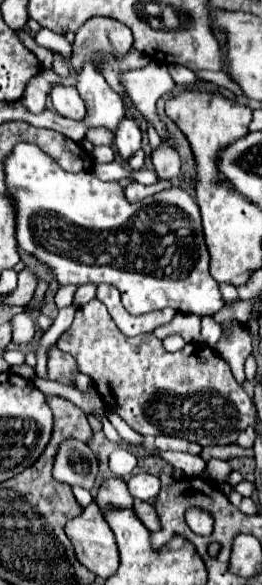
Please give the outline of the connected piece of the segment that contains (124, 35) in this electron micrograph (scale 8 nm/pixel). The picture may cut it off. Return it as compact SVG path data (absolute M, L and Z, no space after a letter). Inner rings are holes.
M93 17L75 33L71 65L79 73L79 65L83 65L83 61L95 63L95 53L125 57L131 49L133 35L127 25L109 17Z

